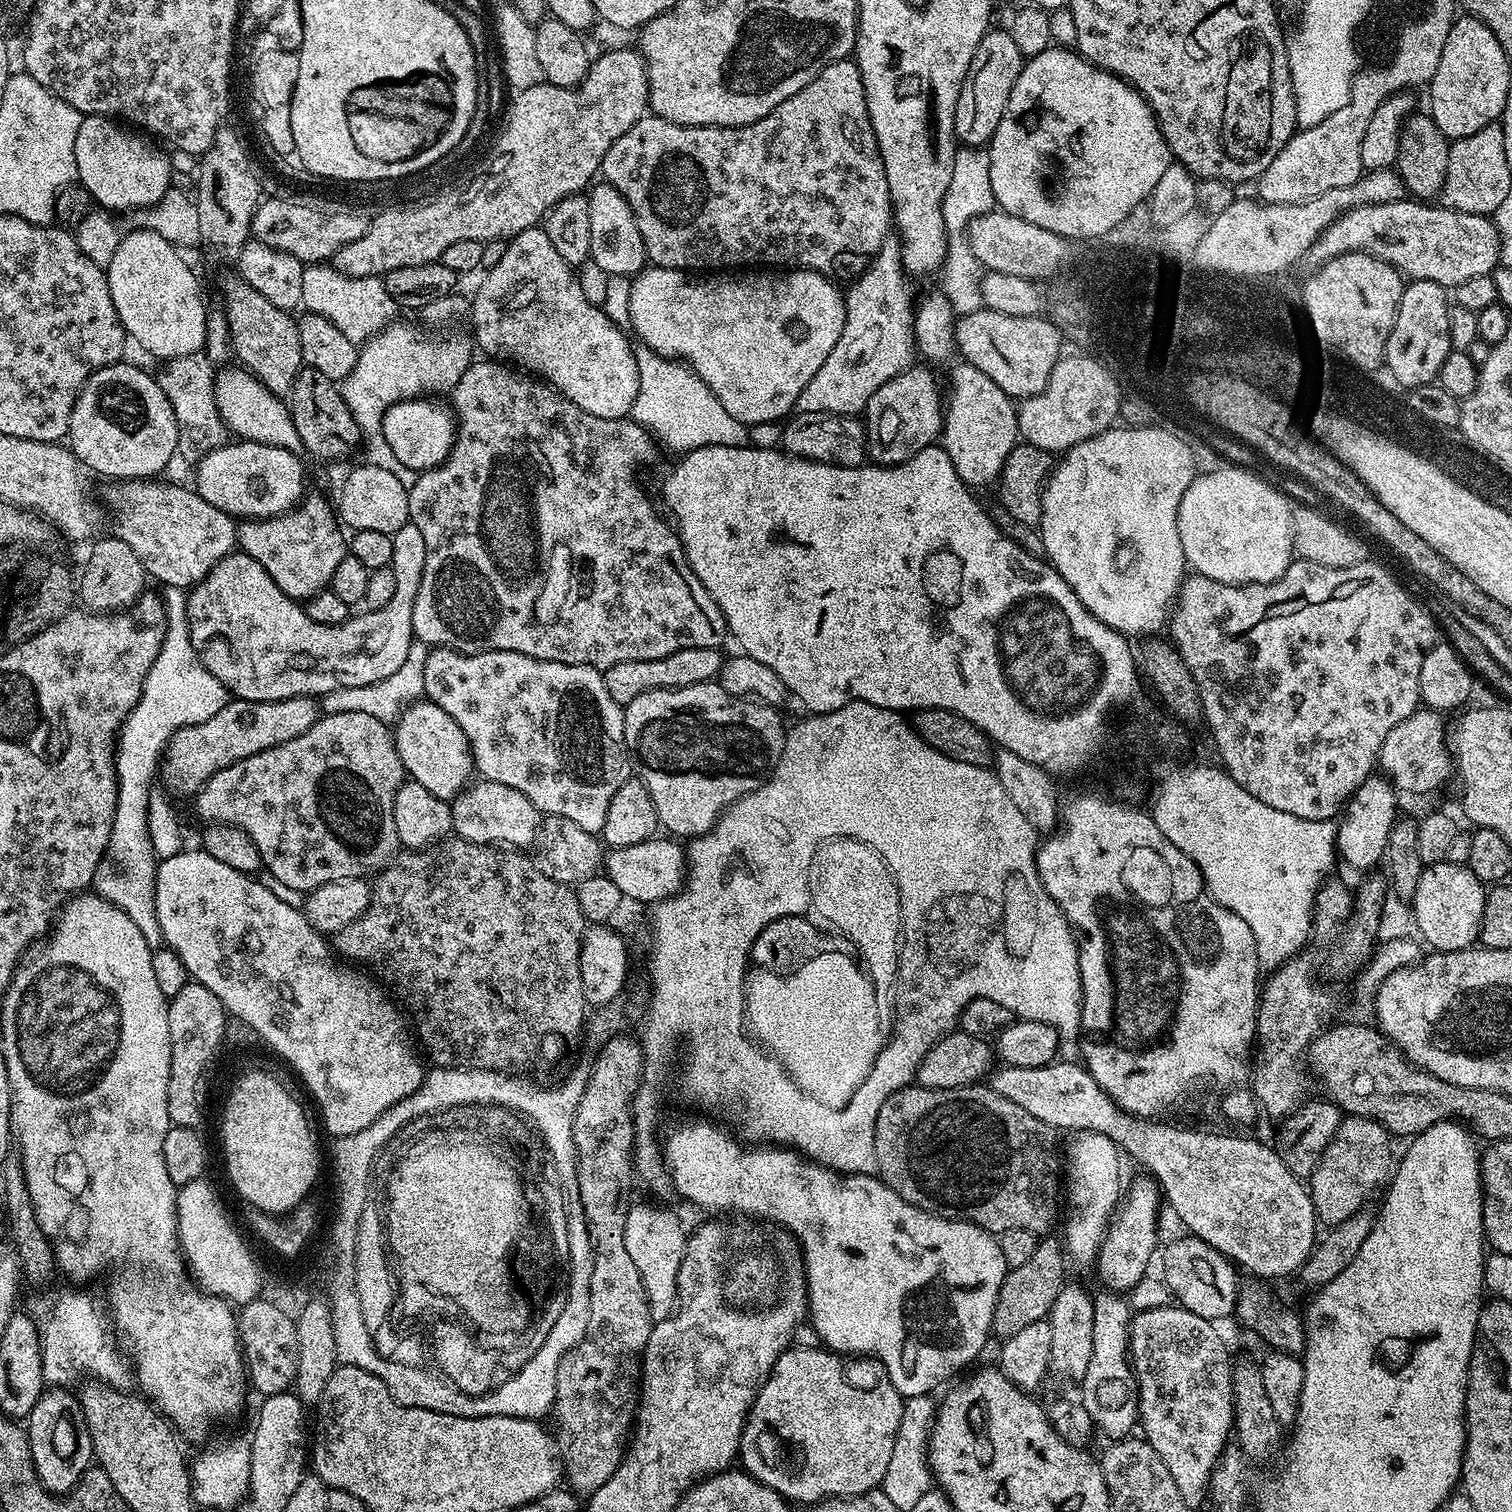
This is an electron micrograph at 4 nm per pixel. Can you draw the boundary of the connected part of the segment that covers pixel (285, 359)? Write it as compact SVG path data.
M232 274L224 280L224 305L222 305L224 317L228 320L228 329L232 339L232 350L235 359L245 369L260 380L262 386L274 395L281 398L287 397L292 391L294 378L300 372L304 359L302 358L302 346L298 342L297 317L291 311L274 306L258 290L254 290L239 274Z

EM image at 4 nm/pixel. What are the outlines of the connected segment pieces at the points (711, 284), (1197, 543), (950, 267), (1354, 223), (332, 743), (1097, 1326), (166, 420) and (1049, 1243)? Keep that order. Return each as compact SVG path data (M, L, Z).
M646 266L641 272L636 273L630 280L630 302L628 303L628 319L631 328L633 327L640 335L639 343L645 348L654 350L659 356L675 358L677 361L688 365L692 371L710 386L714 398L722 402L726 414L738 418L745 426L755 424L769 424L774 420L783 421L795 409L798 402L798 394L802 394L810 378L814 378L826 361L834 344L842 336L842 326L846 322L846 306L844 305L845 293L839 292L837 285L829 277L823 276L820 272L812 272L809 268L793 268L791 270L748 270L743 274L712 274L709 280L703 280L703 275L693 274L688 270L678 268L657 268L655 266Z
M1216 468L1213 472L1201 471L1195 480L1190 482L1186 494L1182 494L1182 502L1178 506L1178 538L1182 538L1182 550L1187 567L1195 575L1205 576L1214 582L1223 584L1269 584L1282 578L1284 571L1292 565L1294 549L1292 547L1292 509L1293 505L1276 488L1271 488L1264 480L1259 480L1252 472L1244 468Z
M964 146L957 151L954 162L954 178L950 182L950 190L944 199L942 214L948 231L948 257L944 259L942 277L944 276L943 295L952 301L957 313L976 312L982 307L980 281L982 267L976 261L976 255L968 245L965 233L975 216L993 211L996 199L990 186L990 158L987 151L980 146Z
M1405 198L1381 204L1363 204L1344 212L1316 239L1309 250L1307 259L1319 266L1347 252L1365 252L1379 260L1395 266L1409 281L1429 280L1438 282L1446 290L1455 290L1469 278L1491 276L1500 264L1500 235L1495 219L1466 214L1453 208L1437 206L1432 202L1421 202L1415 198Z
M330 714L321 715L319 720L298 738L286 742L282 746L274 746L270 750L262 750L262 754L254 754L250 758L242 758L242 762L234 762L234 766L226 766L218 770L209 778L194 797L196 812L202 819L208 820L209 825L233 824L252 839L254 846L258 846L260 863L281 884L281 889L289 888L292 892L307 894L318 886L326 886L326 882L338 882L342 878L359 880L369 874L375 874L381 868L387 868L394 857L401 851L402 845L398 838L398 830L394 826L394 794L398 794L398 786L402 786L406 773L402 766L402 758L398 758L396 738L393 729L387 723L370 714Z
M1100 1290L1092 1296L1094 1306L1094 1346L1090 1366L1079 1381L1078 1395L1089 1411L1095 1427L1108 1438L1127 1437L1137 1427L1140 1414L1140 1389L1128 1355L1129 1326L1134 1315L1123 1295L1111 1290Z
M124 363L108 364L88 375L88 380L81 386L74 402L74 410L70 414L67 439L70 441L72 453L79 458L89 473L97 477L112 476L108 478L116 482L156 478L171 462L172 456L177 455L178 422L174 422L174 410L170 410L170 402L166 394L162 394L162 386L158 386L155 375L151 371L143 372L132 364Z
M1048 1234L1037 1239L1034 1255L1024 1265L1005 1271L1004 1281L998 1290L998 1302L994 1302L991 1335L1006 1341L1018 1334L1018 1330L1030 1326L1030 1322L1045 1319L1051 1313L1058 1294L1066 1287L1064 1264L1066 1249L1057 1237L1055 1240L1052 1234Z

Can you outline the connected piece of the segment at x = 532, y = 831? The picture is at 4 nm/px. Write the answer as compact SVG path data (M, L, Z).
M480 778L469 783L468 787L451 801L452 832L466 842L507 846L513 850L527 849L527 844L535 845L540 831L541 812L526 794L518 794L502 782L490 782Z

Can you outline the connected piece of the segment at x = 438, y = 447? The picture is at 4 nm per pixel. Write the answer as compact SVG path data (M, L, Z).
M439 399L399 400L384 415L383 434L390 450L394 450L398 462L413 470L427 470L441 464L456 438L456 422L451 407L436 400Z

